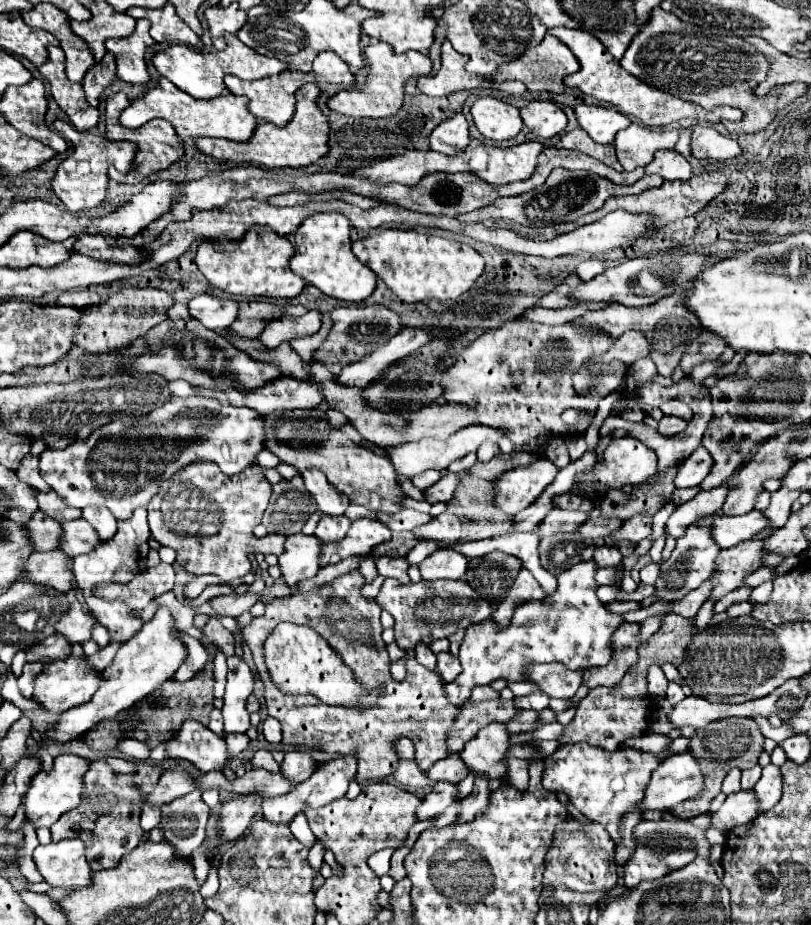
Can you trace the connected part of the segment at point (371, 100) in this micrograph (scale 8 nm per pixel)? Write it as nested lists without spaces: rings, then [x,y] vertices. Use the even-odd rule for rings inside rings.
[[[374,42],[364,50],[368,56],[368,66],[370,66],[370,76],[368,84],[364,88],[354,88],[354,90],[344,90],[338,92],[334,98],[330,98],[328,106],[334,112],[340,112],[344,116],[358,116],[358,118],[388,118],[394,116],[404,102],[404,86],[408,78],[412,76],[428,76],[432,70],[432,60],[422,54],[422,52],[404,52],[396,54],[390,44],[386,42]]]

